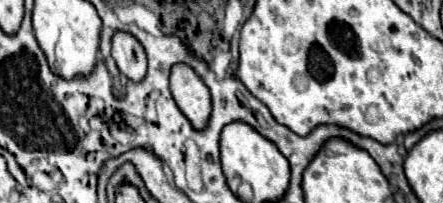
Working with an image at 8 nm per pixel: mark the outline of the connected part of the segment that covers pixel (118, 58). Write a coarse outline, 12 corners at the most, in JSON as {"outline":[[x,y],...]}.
{"outline":[[129,34],[113,36],[113,58],[129,80],[143,80],[147,58]]}

